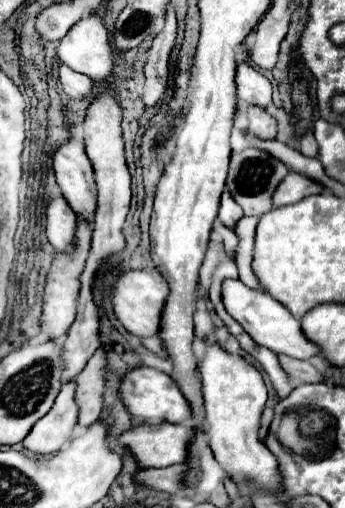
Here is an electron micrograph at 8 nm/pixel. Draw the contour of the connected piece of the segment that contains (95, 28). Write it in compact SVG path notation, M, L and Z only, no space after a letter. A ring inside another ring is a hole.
M100 16L80 18L58 44L58 58L72 70L104 84L112 74L112 50Z

